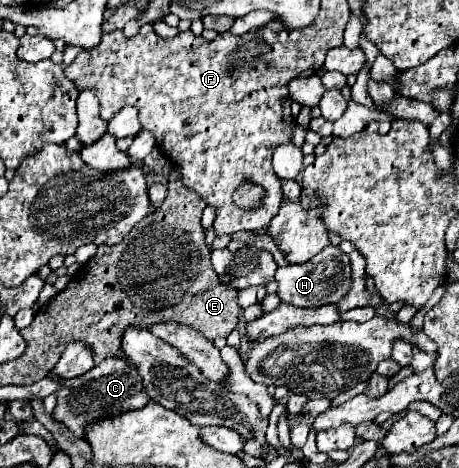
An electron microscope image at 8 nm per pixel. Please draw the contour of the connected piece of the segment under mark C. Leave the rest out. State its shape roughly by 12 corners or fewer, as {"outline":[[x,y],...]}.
{"outline":[[104,359],[64,381],[54,417],[74,435],[144,407],[136,367]]}

